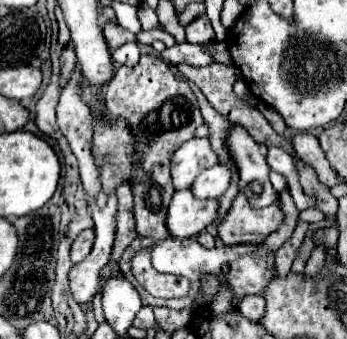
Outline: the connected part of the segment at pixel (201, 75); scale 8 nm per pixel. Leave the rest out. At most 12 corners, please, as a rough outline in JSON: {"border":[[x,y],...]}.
{"border":[[208,64],[178,70],[206,100],[266,146],[296,158],[284,136],[232,90],[234,66]]}

